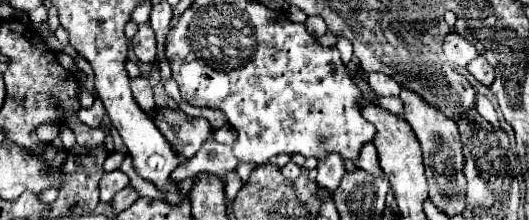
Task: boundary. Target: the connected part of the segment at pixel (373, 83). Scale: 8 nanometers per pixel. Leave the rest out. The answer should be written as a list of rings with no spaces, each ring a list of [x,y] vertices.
[[[385,73],[367,75],[367,83],[369,83],[371,91],[377,93],[377,95],[395,95],[395,97],[397,97],[399,91],[401,91],[399,83],[397,83],[393,77],[385,75]]]

